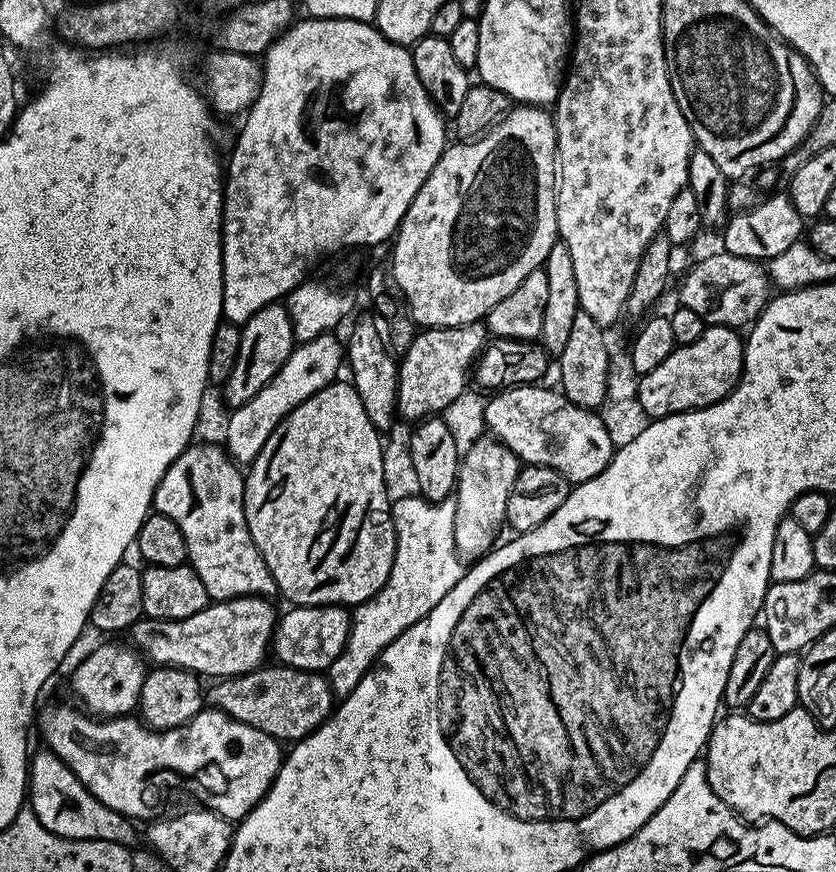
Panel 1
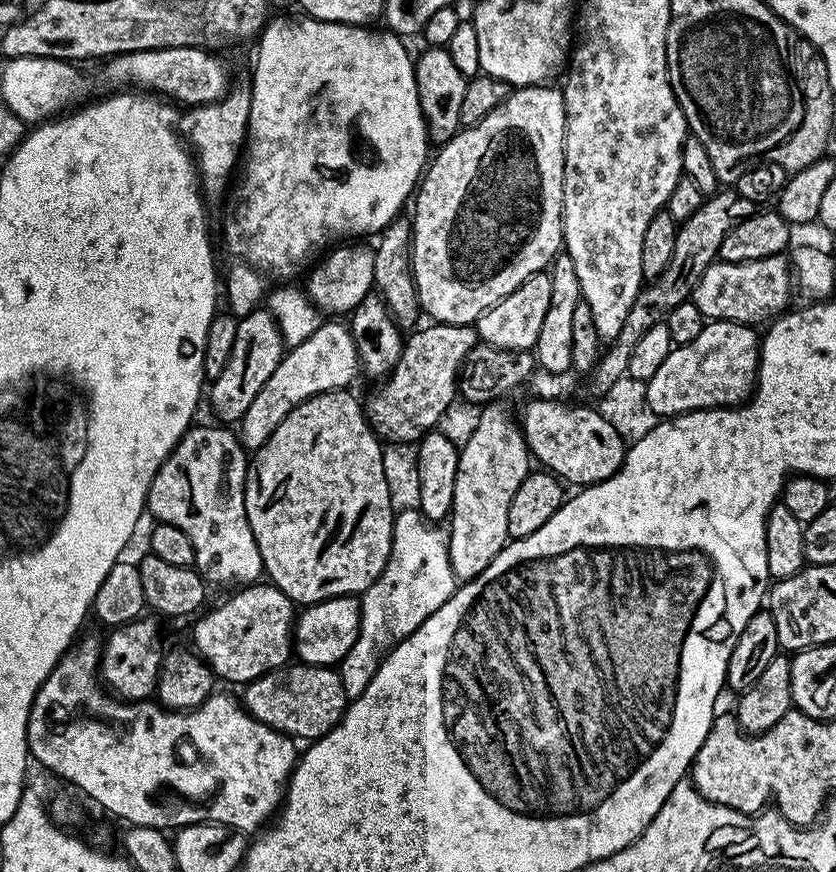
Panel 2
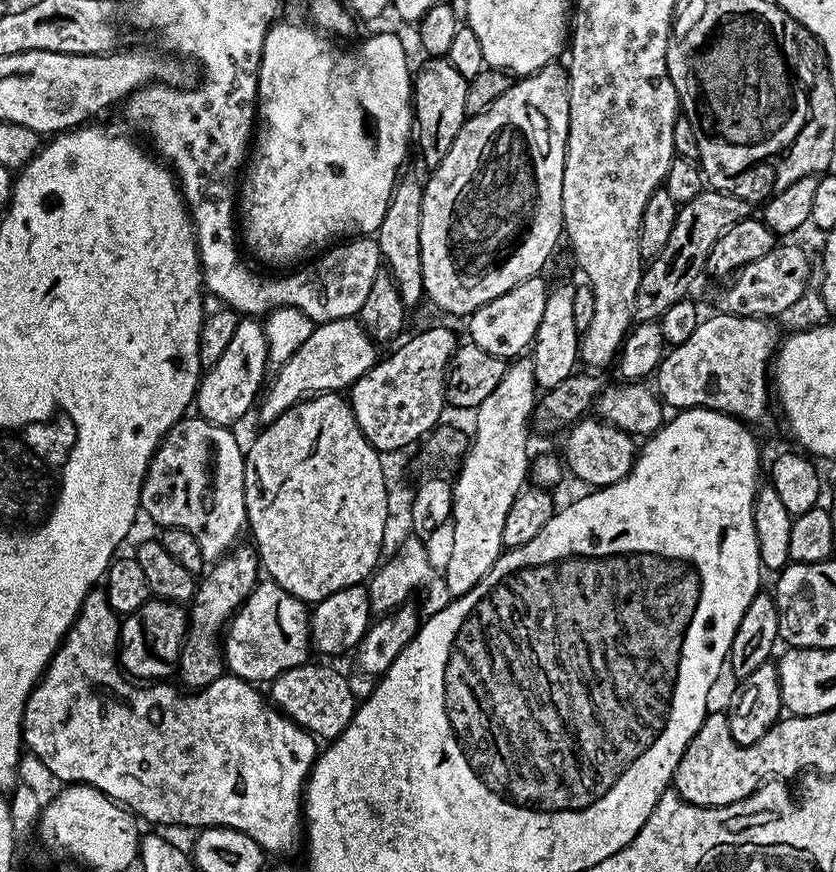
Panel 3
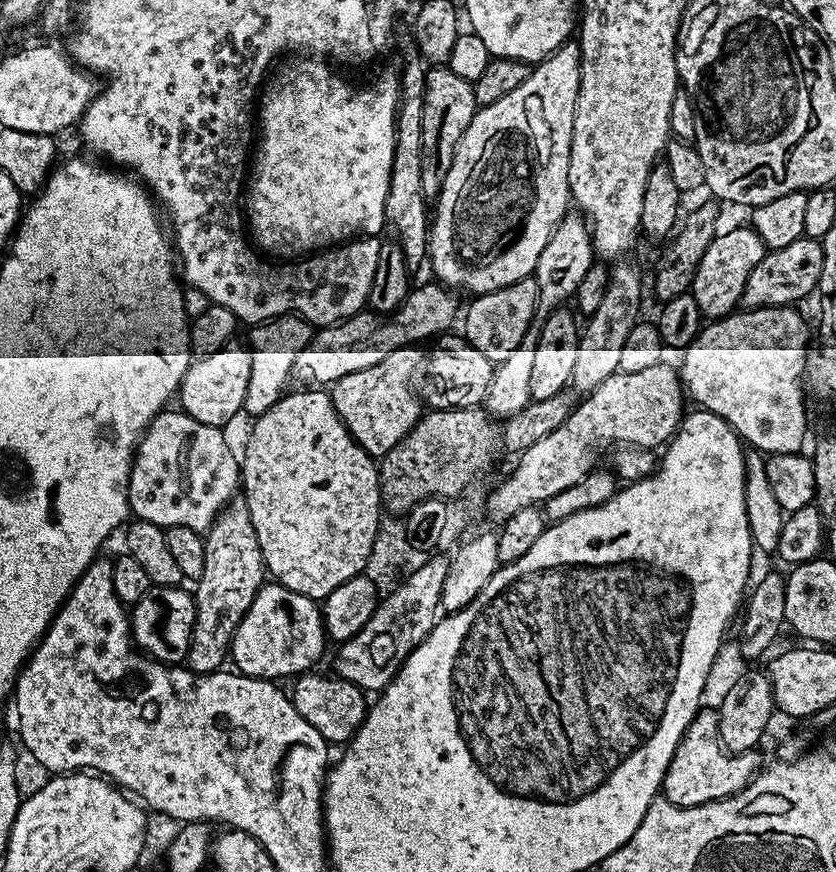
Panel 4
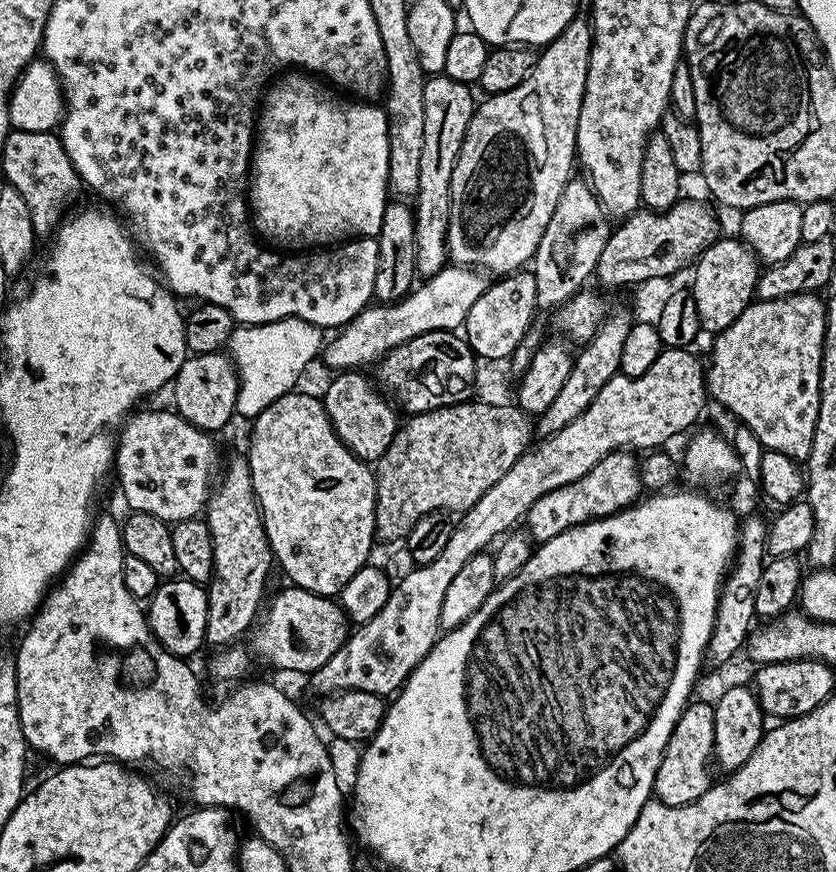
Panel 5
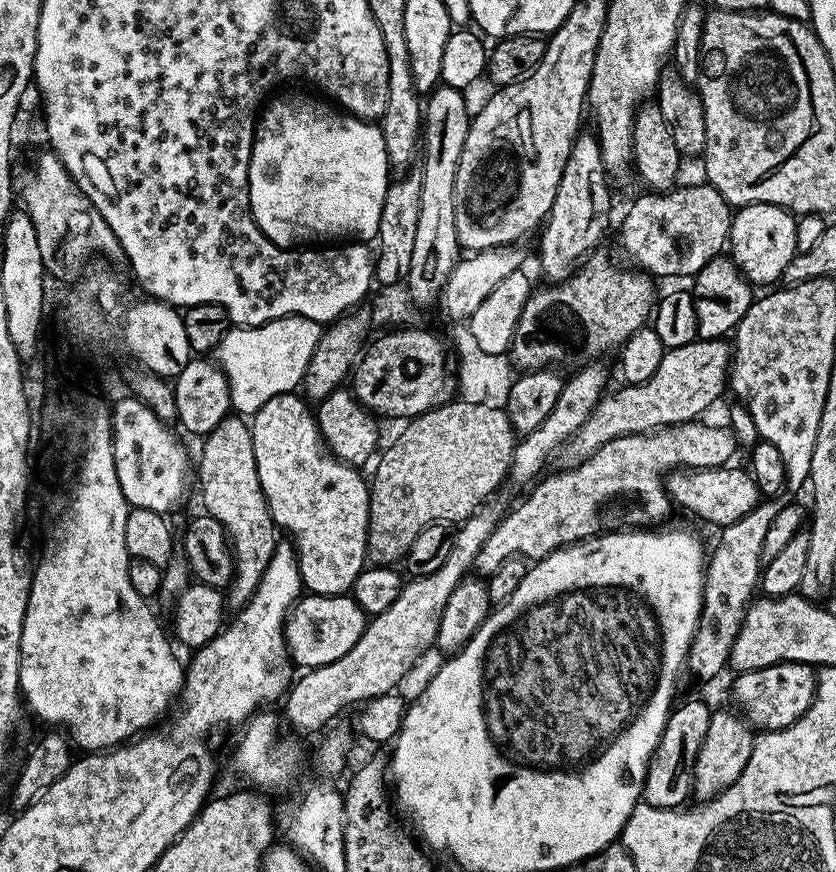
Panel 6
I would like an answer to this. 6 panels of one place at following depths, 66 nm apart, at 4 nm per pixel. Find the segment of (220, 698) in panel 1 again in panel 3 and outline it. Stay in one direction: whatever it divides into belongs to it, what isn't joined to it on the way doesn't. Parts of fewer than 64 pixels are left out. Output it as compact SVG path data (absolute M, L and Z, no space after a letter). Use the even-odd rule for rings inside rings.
M320 663L324 664L299 664L276 677L270 684L270 700L300 728L305 728L321 741L331 742L342 734L342 730L346 730L346 726L350 726L358 707L358 698L350 690L348 676L345 673L331 668L328 665L331 663Z

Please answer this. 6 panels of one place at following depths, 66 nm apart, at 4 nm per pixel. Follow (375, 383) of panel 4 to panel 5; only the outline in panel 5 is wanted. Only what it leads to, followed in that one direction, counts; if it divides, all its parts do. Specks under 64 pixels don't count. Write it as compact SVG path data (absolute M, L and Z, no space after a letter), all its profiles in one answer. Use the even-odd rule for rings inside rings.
M344 370L336 374L341 374L341 376L336 376L329 382L328 389L322 392L322 399L326 414L340 441L358 459L375 462L382 458L382 454L386 454L386 450L394 438L398 427L397 409L390 403L389 397L377 390L373 381L369 377L368 381L362 373L363 371L360 370Z

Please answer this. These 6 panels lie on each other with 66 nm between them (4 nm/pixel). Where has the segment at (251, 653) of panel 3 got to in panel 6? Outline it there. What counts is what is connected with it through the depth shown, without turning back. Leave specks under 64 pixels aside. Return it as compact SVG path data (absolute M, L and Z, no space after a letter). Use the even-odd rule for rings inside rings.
M301 595L292 605L288 619L284 622L284 637L293 665L300 667L301 664L301 669L307 670L326 666L342 658L342 654L346 654L346 650L350 650L350 646L354 646L354 642L358 642L358 638L364 633L365 623L366 614L356 605L351 595Z

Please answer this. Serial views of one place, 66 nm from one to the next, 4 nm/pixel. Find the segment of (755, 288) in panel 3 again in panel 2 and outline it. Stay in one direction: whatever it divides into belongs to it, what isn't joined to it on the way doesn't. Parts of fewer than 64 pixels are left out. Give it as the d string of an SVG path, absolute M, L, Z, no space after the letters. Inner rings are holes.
M781 254L746 262L717 259L698 278L690 299L702 310L705 321L725 320L756 326L759 320L768 322L781 315L789 307L792 292L794 296L793 267L789 257Z

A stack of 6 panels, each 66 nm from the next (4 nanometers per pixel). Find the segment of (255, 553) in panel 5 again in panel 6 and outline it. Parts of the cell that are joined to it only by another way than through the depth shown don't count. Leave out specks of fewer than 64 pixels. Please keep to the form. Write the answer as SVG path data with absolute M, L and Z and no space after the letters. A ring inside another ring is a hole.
M236 414L225 416L224 420L214 426L212 432L203 437L200 448L200 464L198 460L198 480L200 476L200 500L204 503L203 511L209 516L218 518L224 527L224 534L232 549L232 580L226 589L226 604L229 609L245 608L252 600L258 582L270 562L270 558L278 543L278 529L272 521L266 498L262 494L262 486L258 482L258 466L254 462L254 442L252 430L247 419Z

